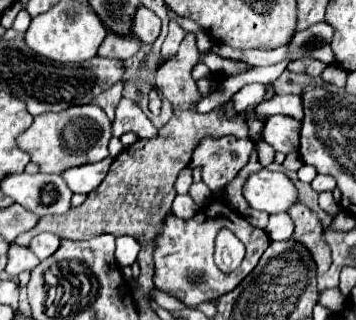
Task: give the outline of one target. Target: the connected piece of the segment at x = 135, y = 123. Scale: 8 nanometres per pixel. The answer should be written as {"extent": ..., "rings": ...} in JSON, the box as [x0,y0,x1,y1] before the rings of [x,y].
{"extent":[113,98,157,138],"rings":[[[121,98],[115,110],[115,120],[113,120],[113,136],[119,138],[125,132],[135,132],[139,138],[151,138],[157,134],[157,128],[145,118],[137,102],[129,98]]]}

